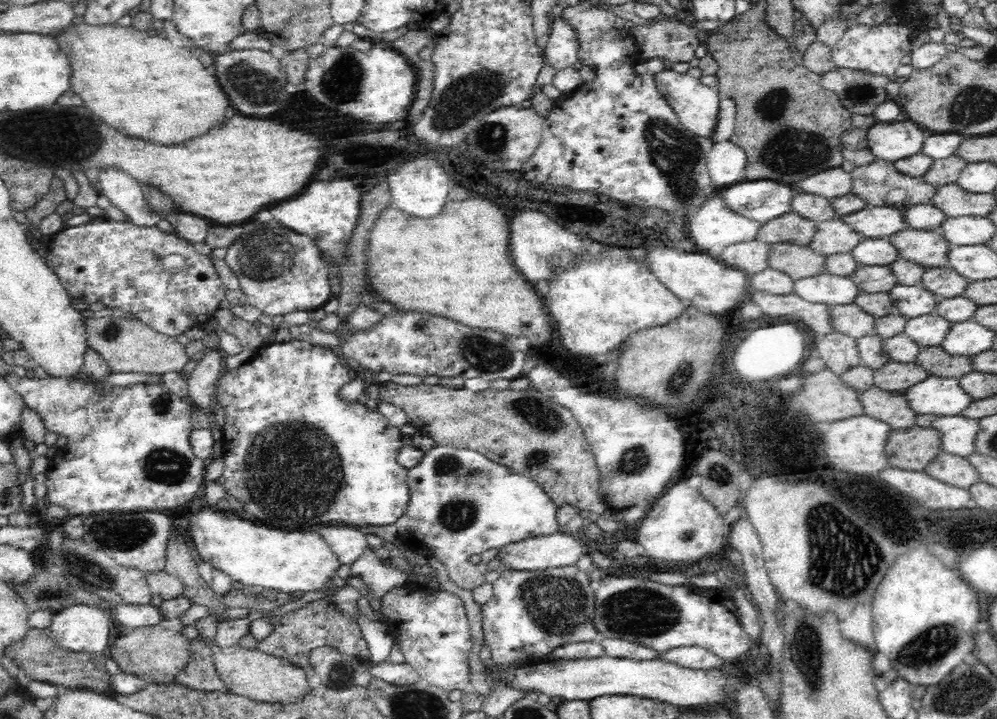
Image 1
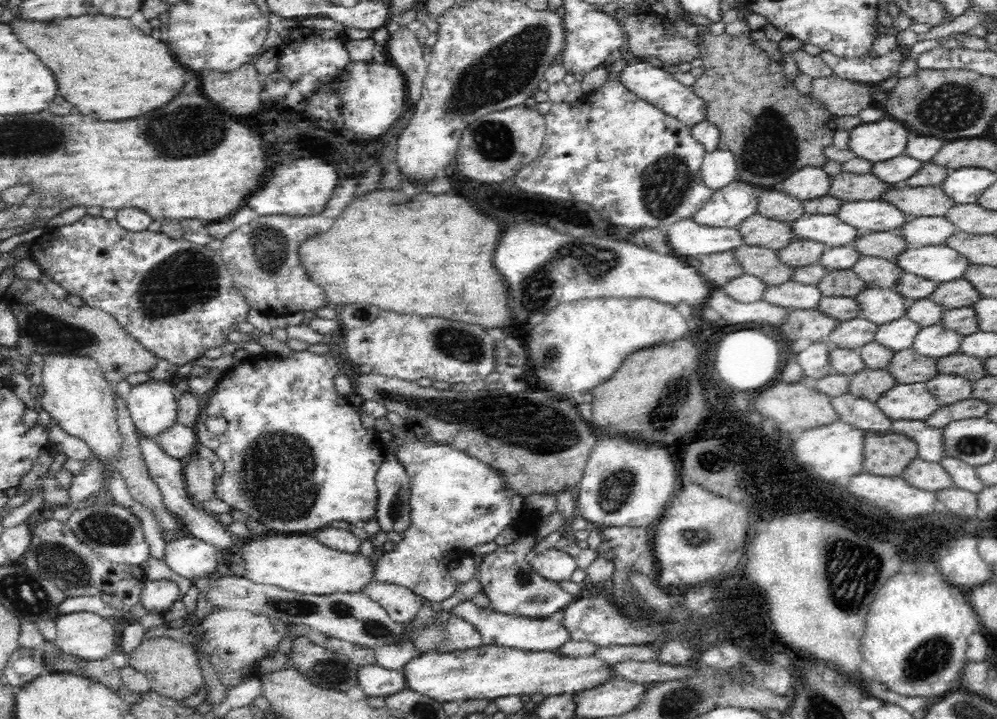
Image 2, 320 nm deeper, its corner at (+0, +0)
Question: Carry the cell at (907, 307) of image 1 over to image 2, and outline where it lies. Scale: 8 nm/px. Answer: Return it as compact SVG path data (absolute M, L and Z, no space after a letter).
M868 288L855 297L862 307L859 317L877 325L902 318L910 304L906 297L888 288Z

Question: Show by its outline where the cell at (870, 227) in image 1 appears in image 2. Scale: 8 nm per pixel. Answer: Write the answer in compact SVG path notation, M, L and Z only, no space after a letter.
M804 213L792 225L796 238L824 242L829 247L850 244L862 235L858 227L846 223L838 215Z

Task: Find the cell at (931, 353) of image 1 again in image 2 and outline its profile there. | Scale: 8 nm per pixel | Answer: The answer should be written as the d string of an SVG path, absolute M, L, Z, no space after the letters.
M914 347L895 351L886 370L900 384L926 383L939 373L936 359L918 353Z

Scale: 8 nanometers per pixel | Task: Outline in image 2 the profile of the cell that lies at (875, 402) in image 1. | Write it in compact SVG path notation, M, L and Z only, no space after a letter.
M848 392L833 397L832 405L838 418L867 432L889 433L892 429L893 420L880 409L876 401L858 398Z

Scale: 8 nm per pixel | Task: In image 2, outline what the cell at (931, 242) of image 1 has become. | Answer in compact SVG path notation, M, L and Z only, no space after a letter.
M897 230L866 232L856 240L856 249L861 255L894 261L906 252L908 237Z

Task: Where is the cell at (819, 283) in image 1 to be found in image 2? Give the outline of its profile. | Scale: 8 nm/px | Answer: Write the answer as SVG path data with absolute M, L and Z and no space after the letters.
M794 280L780 285L768 285L764 292L765 301L789 309L818 309L822 291L818 285L801 284Z

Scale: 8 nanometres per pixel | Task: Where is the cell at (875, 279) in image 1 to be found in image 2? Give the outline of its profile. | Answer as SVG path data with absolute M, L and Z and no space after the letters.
M854 269L829 270L818 287L822 291L822 296L829 297L855 297L868 289L867 283L854 272Z

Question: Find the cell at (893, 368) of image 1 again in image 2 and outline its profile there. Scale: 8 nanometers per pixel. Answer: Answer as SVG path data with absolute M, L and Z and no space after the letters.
M866 367L852 375L848 392L858 398L876 401L897 384L896 377L890 371Z

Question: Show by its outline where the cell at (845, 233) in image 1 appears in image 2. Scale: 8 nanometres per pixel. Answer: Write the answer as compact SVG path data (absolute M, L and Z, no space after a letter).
M796 238L786 248L778 251L780 259L795 267L820 263L822 254L829 249L824 242Z

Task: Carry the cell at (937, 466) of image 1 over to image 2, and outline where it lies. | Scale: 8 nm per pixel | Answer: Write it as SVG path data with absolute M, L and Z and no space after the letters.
M920 457L908 464L902 477L916 488L926 489L932 492L946 490L954 486L952 475L946 471L942 463L924 460Z

